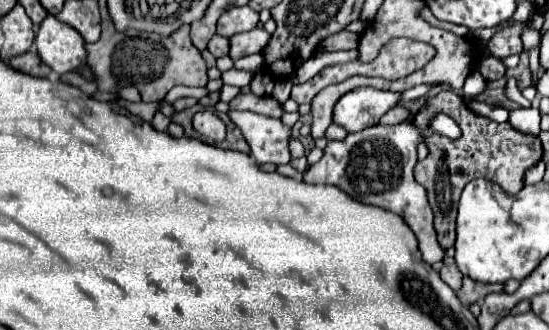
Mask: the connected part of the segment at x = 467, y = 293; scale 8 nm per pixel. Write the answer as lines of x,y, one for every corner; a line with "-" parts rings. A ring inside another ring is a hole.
467,276
467,278
463,278
463,286
457,292
457,298
461,300
463,306
469,306
473,302
481,302
491,292
503,292
503,284
483,284
483,282
475,282

